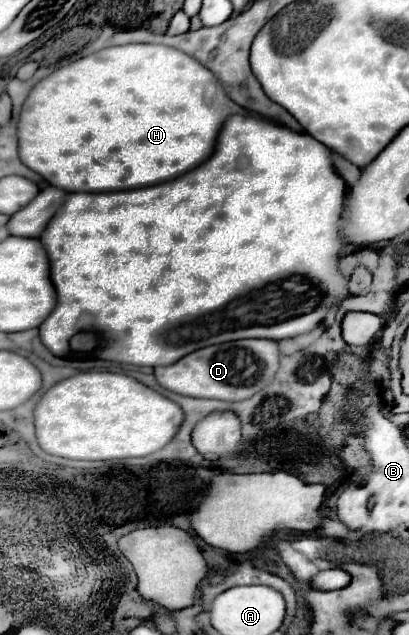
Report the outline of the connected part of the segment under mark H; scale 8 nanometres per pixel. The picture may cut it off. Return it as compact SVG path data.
M163 44L111 46L57 68L29 92L19 124L19 158L65 192L151 186L205 162L227 116L241 108L195 58Z

